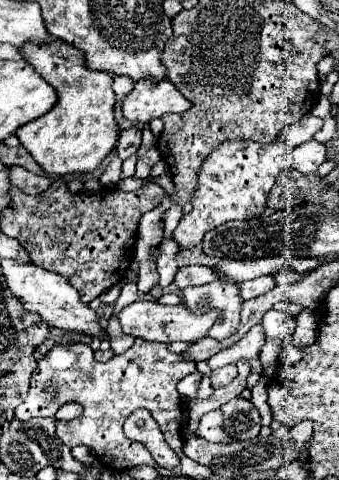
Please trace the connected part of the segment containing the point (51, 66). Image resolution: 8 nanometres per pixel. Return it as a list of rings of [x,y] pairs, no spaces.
[[[60,39],[46,45],[26,43],[24,59],[58,91],[58,103],[46,115],[26,123],[16,131],[16,137],[34,161],[50,175],[92,173],[116,147],[120,129],[114,119],[112,77],[104,71],[86,67],[84,53]]]

